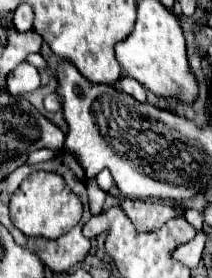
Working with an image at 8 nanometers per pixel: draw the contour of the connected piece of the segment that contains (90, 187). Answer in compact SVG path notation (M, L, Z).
M89 179L86 183L89 198L89 206L93 215L99 214L103 210L105 201L105 192L102 191L96 182L96 179Z

